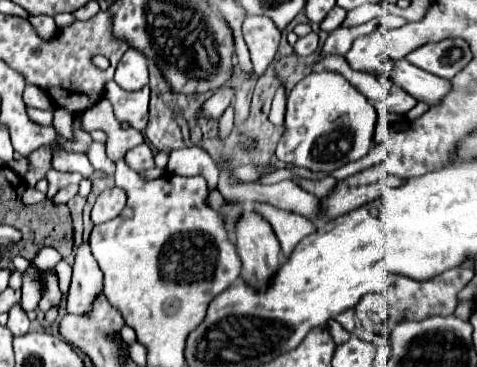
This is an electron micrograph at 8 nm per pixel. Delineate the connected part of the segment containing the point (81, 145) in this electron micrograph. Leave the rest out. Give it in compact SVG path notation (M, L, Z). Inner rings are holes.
M74 121L74 129L76 129L76 141L64 141L62 137L58 137L58 141L60 141L60 145L66 147L66 149L74 149L74 151L86 153L86 149L88 149L88 145L92 143L92 139L90 139L88 133L84 133L84 131L78 129L78 123L76 123L76 121Z

